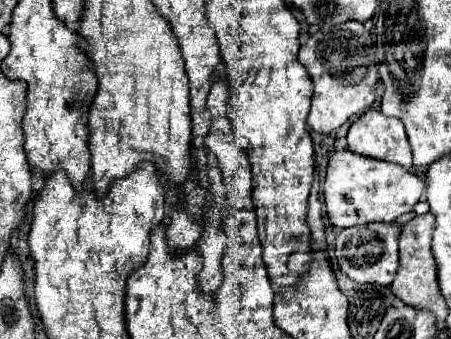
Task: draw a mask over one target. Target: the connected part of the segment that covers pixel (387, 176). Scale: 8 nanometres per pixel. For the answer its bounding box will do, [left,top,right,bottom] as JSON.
[324,150,424,228]

